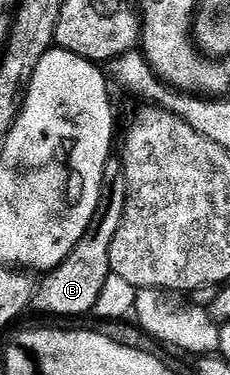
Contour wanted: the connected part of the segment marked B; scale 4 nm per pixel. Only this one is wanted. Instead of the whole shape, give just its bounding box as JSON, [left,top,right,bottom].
[34,155,128,317]

